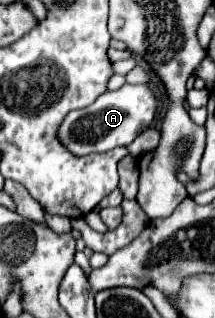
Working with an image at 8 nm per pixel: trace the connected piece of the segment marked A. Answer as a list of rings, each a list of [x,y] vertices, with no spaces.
[[[124,85],[118,91],[106,91],[92,105],[68,113],[60,125],[60,141],[74,155],[104,153],[114,147],[130,145],[136,135],[146,131],[158,115],[158,97],[148,85]]]

